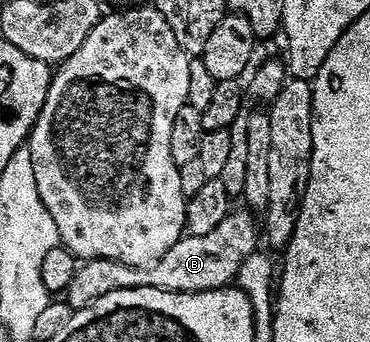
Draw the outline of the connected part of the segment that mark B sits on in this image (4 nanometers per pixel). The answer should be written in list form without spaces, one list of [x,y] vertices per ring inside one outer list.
[[[236,209],[209,236],[184,236],[180,242],[153,266],[127,266],[124,262],[110,262],[104,258],[88,261],[75,271],[73,284],[65,292],[72,311],[84,310],[109,292],[133,288],[157,288],[174,294],[200,294],[206,290],[230,287],[238,279],[241,264],[259,249],[261,226],[255,223],[256,215],[246,209]]]

